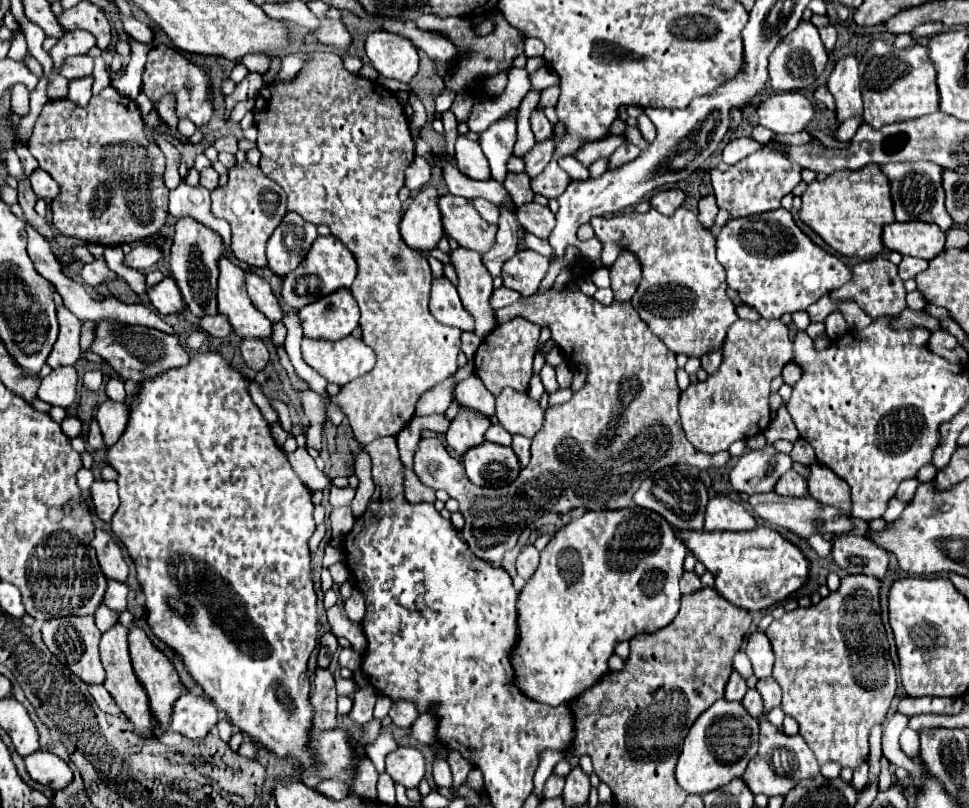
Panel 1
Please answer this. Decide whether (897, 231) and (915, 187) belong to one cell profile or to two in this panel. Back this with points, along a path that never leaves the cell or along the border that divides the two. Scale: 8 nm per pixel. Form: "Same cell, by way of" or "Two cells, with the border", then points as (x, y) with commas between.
Two cells, with the border (895, 221), (919, 220), (934, 223), (945, 233)

